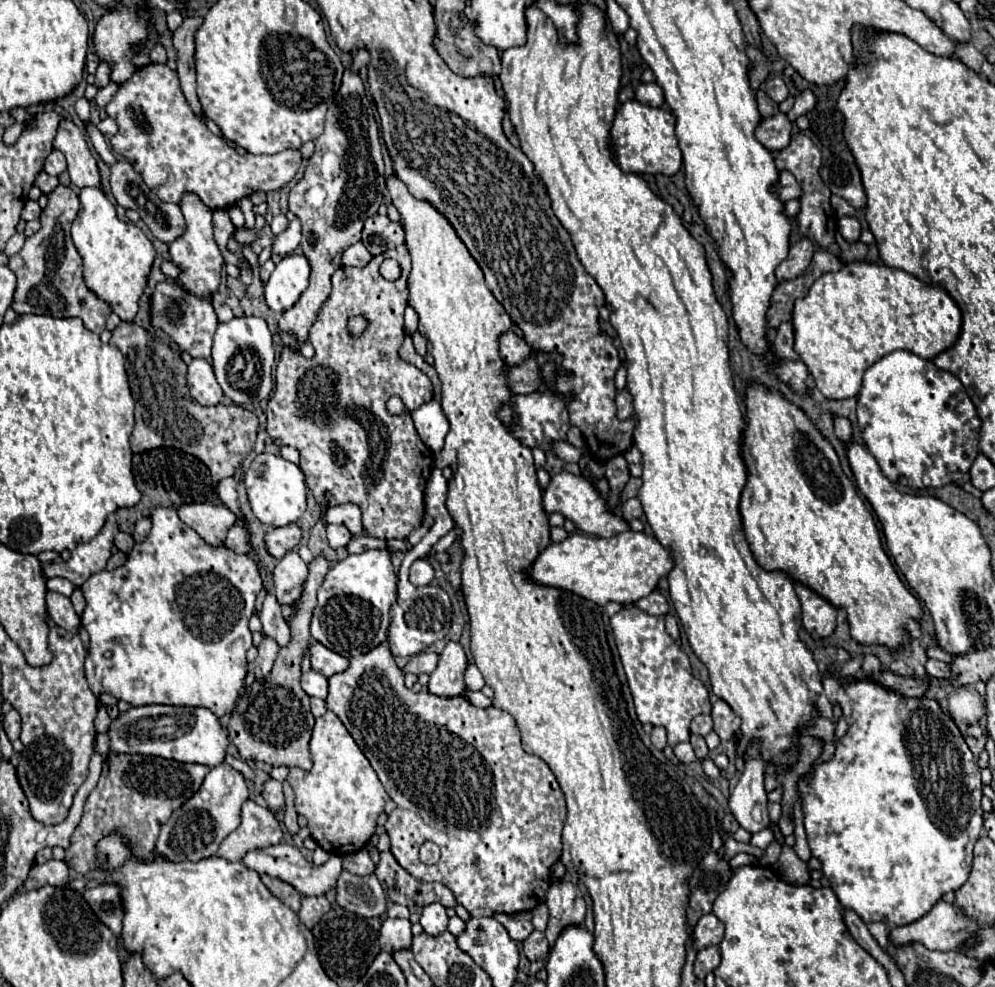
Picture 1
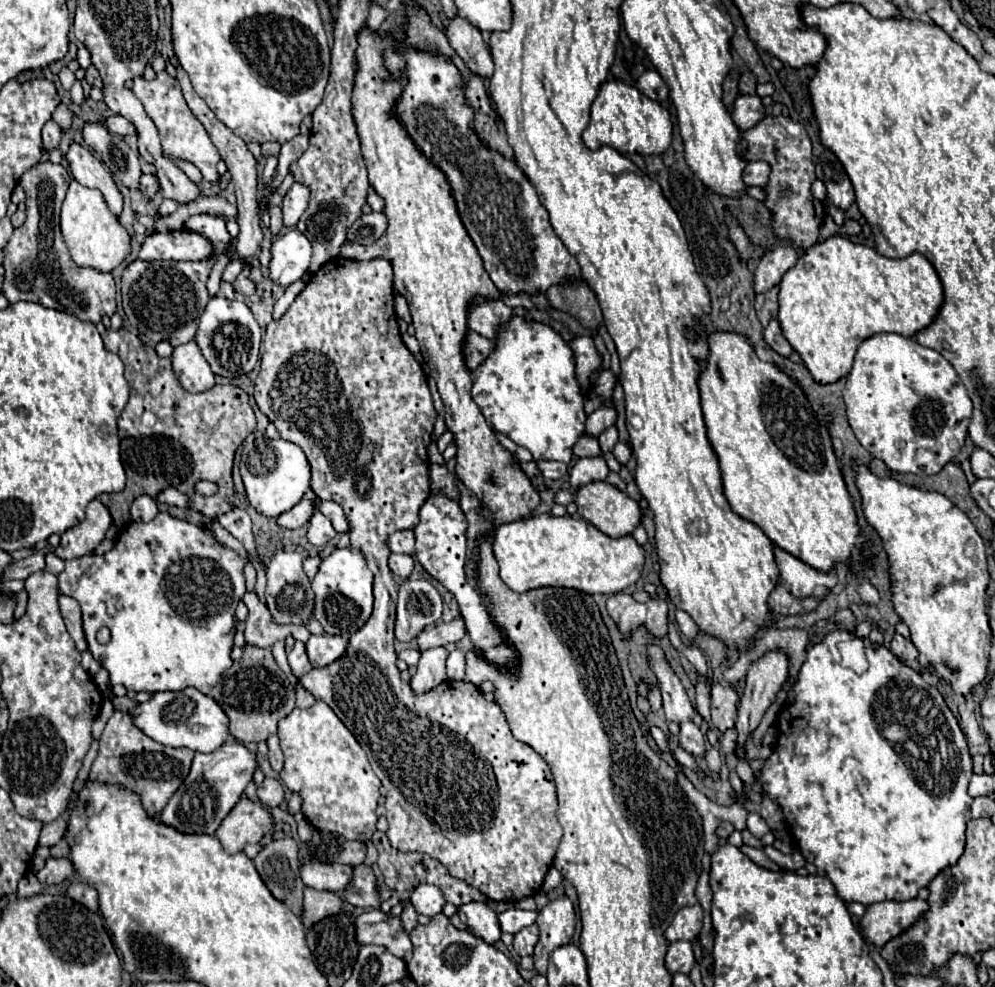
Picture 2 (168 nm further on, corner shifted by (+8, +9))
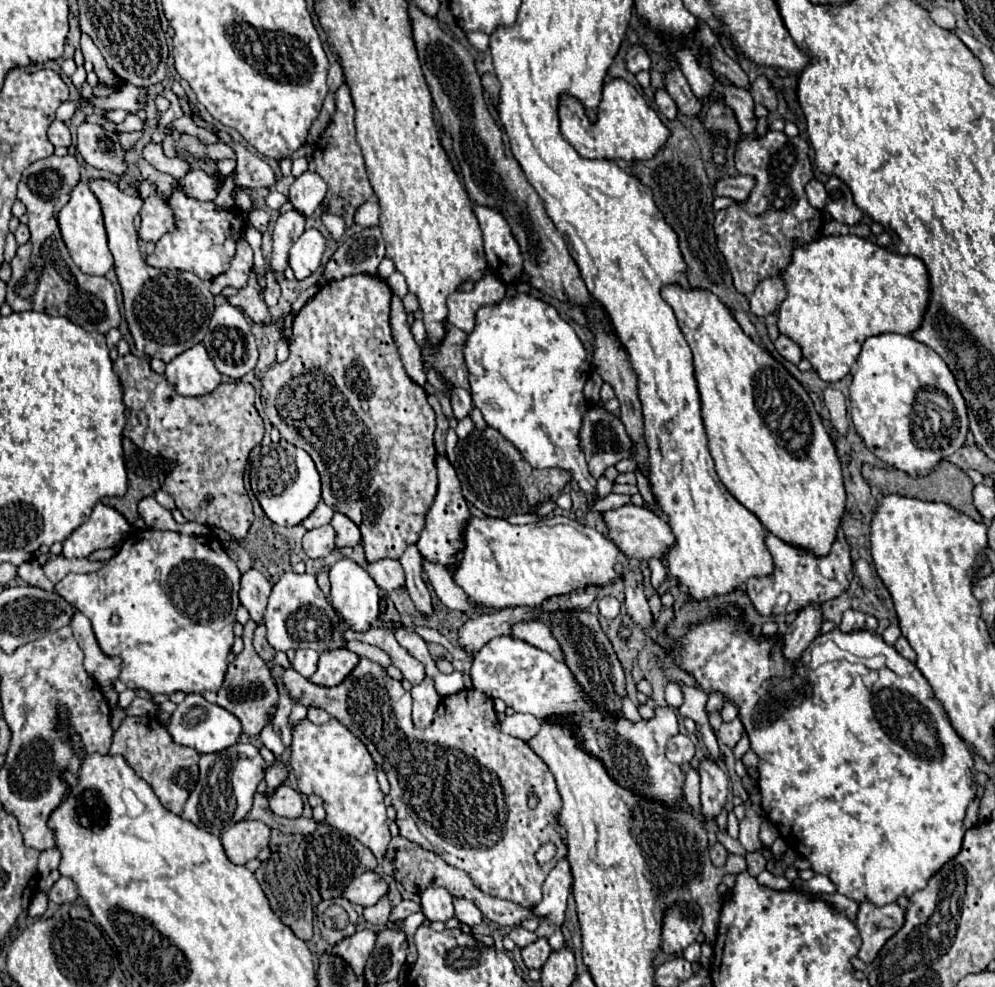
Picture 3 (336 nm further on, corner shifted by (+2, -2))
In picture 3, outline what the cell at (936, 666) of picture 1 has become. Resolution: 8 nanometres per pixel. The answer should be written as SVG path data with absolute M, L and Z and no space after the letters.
M899 636L899 640L895 642L895 648L897 648L897 652L899 652L901 656L905 656L905 658L911 660L911 662L915 662L915 652L913 652L913 648L909 646L909 642L905 640L905 636Z

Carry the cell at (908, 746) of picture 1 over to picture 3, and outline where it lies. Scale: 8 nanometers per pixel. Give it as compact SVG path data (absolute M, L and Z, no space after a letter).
M729 608L725 614L717 618L709 618L699 624L689 624L687 632L679 640L681 650L681 668L691 674L697 682L697 688L703 692L721 692L727 702L733 702L739 708L739 720L743 722L743 728L751 740L753 752L759 756L758 786L761 794L761 808L767 814L767 820L779 828L781 836L785 840L797 840L795 848L801 856L809 858L815 874L825 874L833 880L837 886L837 892L843 896L849 896L855 902L869 900L877 906L885 906L895 902L899 896L911 896L913 892L925 888L929 876L933 876L945 862L949 862L957 852L961 850L963 842L963 818L967 804L975 798L975 774L973 774L973 756L967 748L967 744L959 738L959 734L953 730L947 712L941 708L941 704L933 698L933 692L929 688L929 682L921 672L917 672L917 666L909 660L905 660L893 646L885 644L883 640L883 652L887 656L887 662L879 670L867 670L863 664L851 664L847 660L835 660L825 662L817 670L809 666L811 654L805 652L799 660L785 660L783 652L783 640L775 636L763 636L753 634L753 630L743 622L741 608Z

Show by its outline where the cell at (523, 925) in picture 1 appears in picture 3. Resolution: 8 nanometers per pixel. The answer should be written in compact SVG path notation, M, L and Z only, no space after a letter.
M515 926L515 928L511 928L511 932L509 932L509 938L519 946L519 948L525 948L527 944L531 944L531 942L535 942L537 940L537 936L535 936L535 932L529 932L529 930L525 930L525 928L521 928L521 926Z

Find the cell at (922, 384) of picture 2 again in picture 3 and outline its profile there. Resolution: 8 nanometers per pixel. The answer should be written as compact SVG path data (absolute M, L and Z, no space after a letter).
M893 332L869 336L853 366L849 396L851 420L865 446L911 476L929 474L939 460L965 444L967 408L955 378L937 352L911 336Z

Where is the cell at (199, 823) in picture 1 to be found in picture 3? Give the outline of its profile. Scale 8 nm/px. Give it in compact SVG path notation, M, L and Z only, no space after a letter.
M237 742L221 752L201 754L199 770L201 770L199 782L195 790L191 792L181 816L197 824L199 828L205 828L219 836L227 828L243 820L247 812L251 810L255 788L259 780L263 780L263 774L265 774L265 760L253 744Z

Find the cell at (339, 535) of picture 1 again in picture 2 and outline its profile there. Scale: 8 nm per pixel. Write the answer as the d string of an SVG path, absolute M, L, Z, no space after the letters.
M315 511L315 513L313 513L313 517L311 517L309 533L307 533L309 541L311 541L313 545L317 545L317 547L319 547L319 545L325 545L327 541L331 541L335 535L337 535L337 533L335 533L335 529L333 529L331 521L329 521L325 515L321 515L319 511Z

